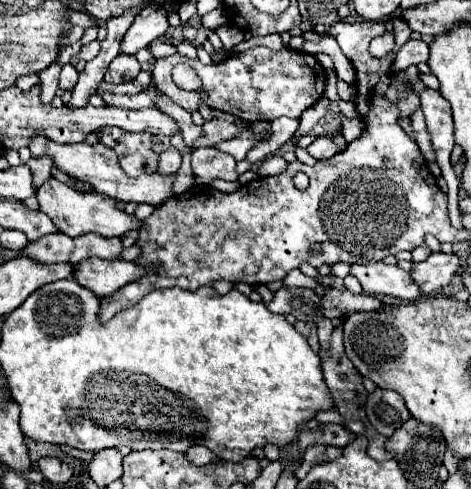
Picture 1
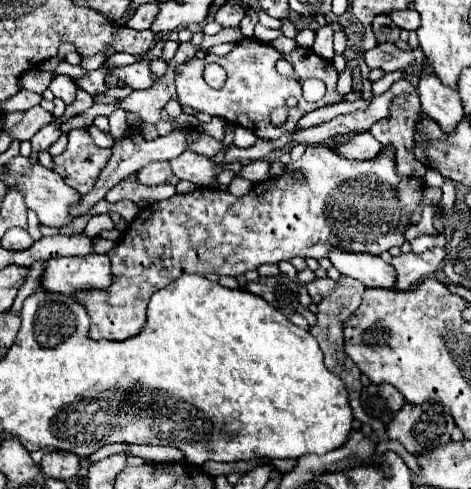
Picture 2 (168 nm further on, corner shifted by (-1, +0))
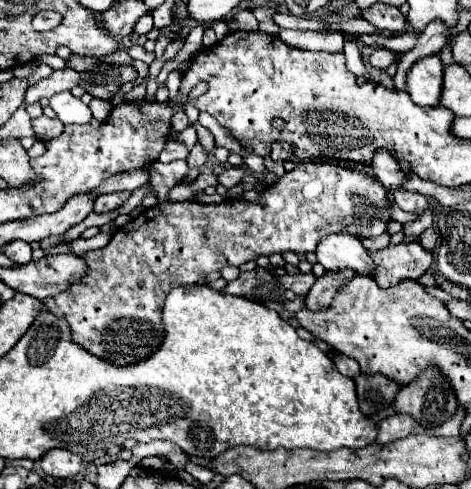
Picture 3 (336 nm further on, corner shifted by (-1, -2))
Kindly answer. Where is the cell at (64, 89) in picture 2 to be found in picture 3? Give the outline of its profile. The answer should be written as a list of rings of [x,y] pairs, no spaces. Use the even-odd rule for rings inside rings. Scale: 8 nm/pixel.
[[[61,91],[49,99],[49,105],[57,113],[57,119],[65,125],[85,125],[91,123],[91,111],[81,103],[71,91]]]

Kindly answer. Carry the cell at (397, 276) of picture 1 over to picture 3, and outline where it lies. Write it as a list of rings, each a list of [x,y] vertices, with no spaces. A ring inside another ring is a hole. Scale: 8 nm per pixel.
[[[327,235],[317,245],[315,255],[327,271],[353,269],[359,275],[373,277],[377,269],[363,243],[353,235]]]

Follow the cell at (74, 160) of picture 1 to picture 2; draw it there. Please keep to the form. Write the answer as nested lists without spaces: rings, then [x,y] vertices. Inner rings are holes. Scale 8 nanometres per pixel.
[[[115,109],[111,115],[109,115],[109,133],[115,137],[115,139],[123,139],[125,133],[127,133],[127,111],[125,109]]]

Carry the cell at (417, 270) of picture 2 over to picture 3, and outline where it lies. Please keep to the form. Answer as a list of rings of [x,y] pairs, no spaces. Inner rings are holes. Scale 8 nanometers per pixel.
[[[399,243],[389,245],[379,253],[371,253],[377,271],[373,279],[381,289],[395,287],[405,279],[419,279],[433,263],[433,253],[423,249],[421,243]]]

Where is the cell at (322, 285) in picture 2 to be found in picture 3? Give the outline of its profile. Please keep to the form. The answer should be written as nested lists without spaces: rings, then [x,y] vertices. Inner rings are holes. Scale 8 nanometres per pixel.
[[[303,273],[301,275],[283,275],[283,277],[277,277],[277,279],[283,283],[285,289],[291,289],[299,297],[305,297],[311,291],[313,283],[317,281],[317,277],[313,273],[311,275],[303,275]]]

